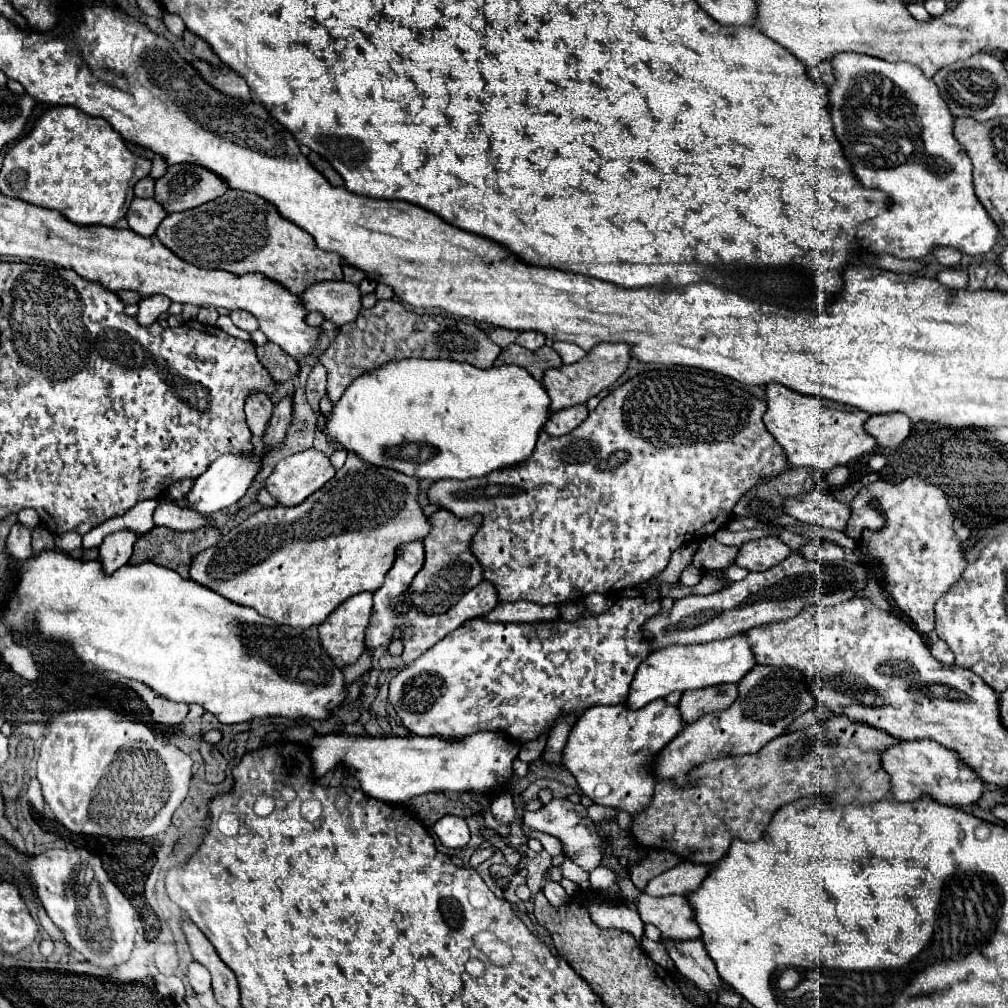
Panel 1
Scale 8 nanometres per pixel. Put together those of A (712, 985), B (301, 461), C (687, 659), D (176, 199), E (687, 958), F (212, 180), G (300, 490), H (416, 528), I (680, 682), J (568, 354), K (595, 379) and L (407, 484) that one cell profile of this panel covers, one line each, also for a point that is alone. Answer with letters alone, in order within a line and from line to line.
A E
B G
C I
D F
H L
J
K

